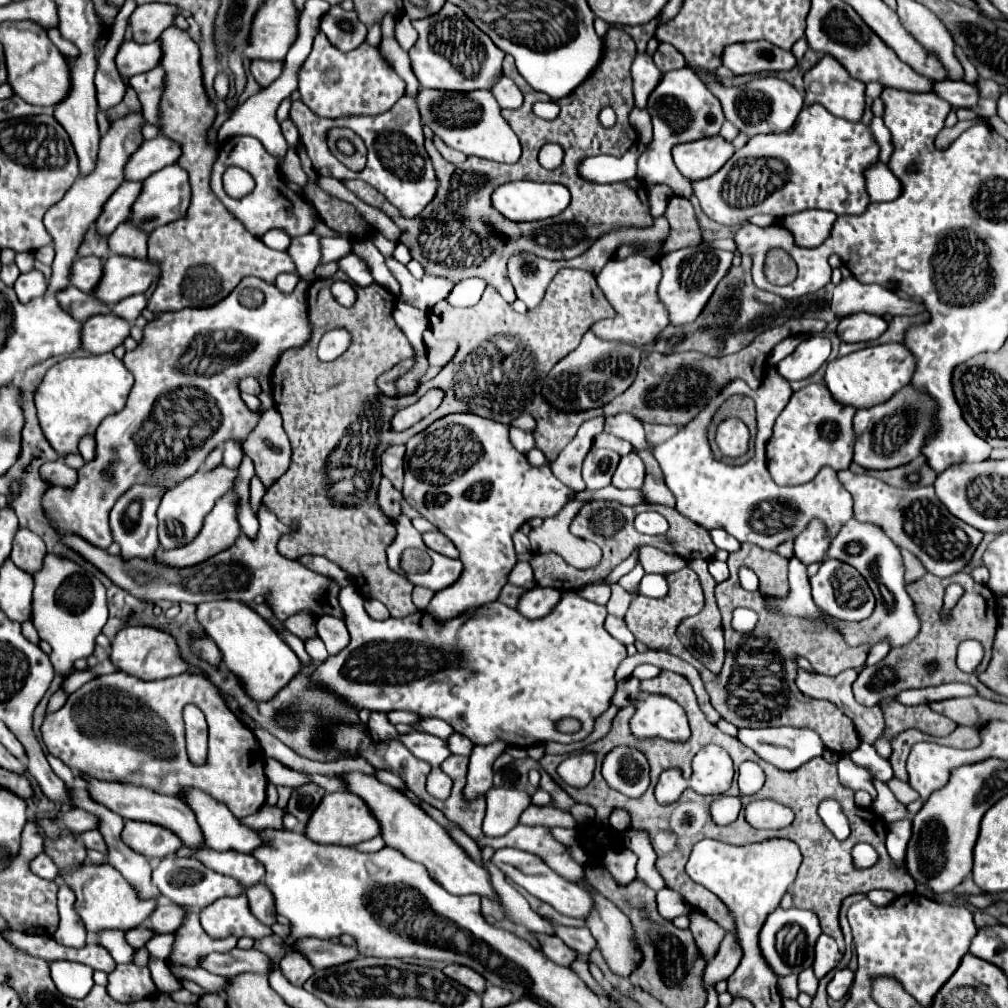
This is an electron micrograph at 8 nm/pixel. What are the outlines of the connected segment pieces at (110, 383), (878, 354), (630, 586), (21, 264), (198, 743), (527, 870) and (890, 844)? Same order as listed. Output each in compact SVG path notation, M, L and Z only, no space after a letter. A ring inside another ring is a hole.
M113 353L91 357L69 357L51 367L35 395L39 423L51 447L59 455L75 453L81 435L95 433L99 423L125 407L127 395L133 387L133 375Z
M887 343L877 347L867 347L851 355L839 357L827 365L825 385L831 391L833 399L855 409L869 409L877 403L889 401L899 389L903 389L915 371L913 355L901 343Z
M638 562L631 572L620 578L618 583L620 586L623 586L623 588L631 594L632 597L635 597L637 595L638 585L644 575L644 569L642 568L640 562Z
M29 251L17 253L17 257L15 257L15 263L17 263L17 267L19 267L21 271L31 271L31 269L33 269L33 261L35 261L35 257L33 257L33 253L29 253Z
M187 705L183 709L185 719L185 739L187 739L187 753L193 763L203 763L207 757L207 723L205 715L197 705Z
M503 847L503 849L497 849L491 857L493 865L499 867L509 879L513 879L519 887L527 889L531 895L539 897L541 901L549 903L551 907L555 907L559 913L567 915L567 917L573 917L573 919L587 919L591 909L595 907L593 903L593 897L589 891L585 891L583 887L579 885L573 885L569 883L567 879L563 879L561 875L557 875L551 867L545 865L543 859L539 859L537 855L531 855L531 853L525 853L525 851L519 851L519 849L513 849L513 847Z
M901 819L887 825L887 835L885 845L891 861L895 867L907 869L905 867L905 855L907 855L907 845L911 839L911 821Z

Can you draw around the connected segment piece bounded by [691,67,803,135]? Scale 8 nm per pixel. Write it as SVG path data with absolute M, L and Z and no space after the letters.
M695 67L691 71L705 83L707 89L711 89L717 95L717 99L723 105L727 121L731 121L741 133L747 133L747 135L789 131L803 107L803 95L791 83L779 77L755 77L739 87L725 87L715 75L711 75L709 69Z

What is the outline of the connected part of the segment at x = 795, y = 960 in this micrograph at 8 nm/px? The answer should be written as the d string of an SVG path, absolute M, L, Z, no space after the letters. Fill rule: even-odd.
M777 907L765 921L761 929L761 951L767 959L767 963L773 967L773 971L783 977L789 973L801 973L803 969L813 965L815 955L815 941L821 935L819 919L813 911L801 911L801 909L781 909ZM777 933L779 933L779 953L777 953Z

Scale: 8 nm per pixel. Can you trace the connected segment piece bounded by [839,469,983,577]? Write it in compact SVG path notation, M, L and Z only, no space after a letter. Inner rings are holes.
M849 469L839 471L839 481L853 495L855 519L879 525L895 545L911 551L931 575L951 577L963 571L983 539L981 531L953 517L943 507L933 487L897 489L871 475L855 475Z

